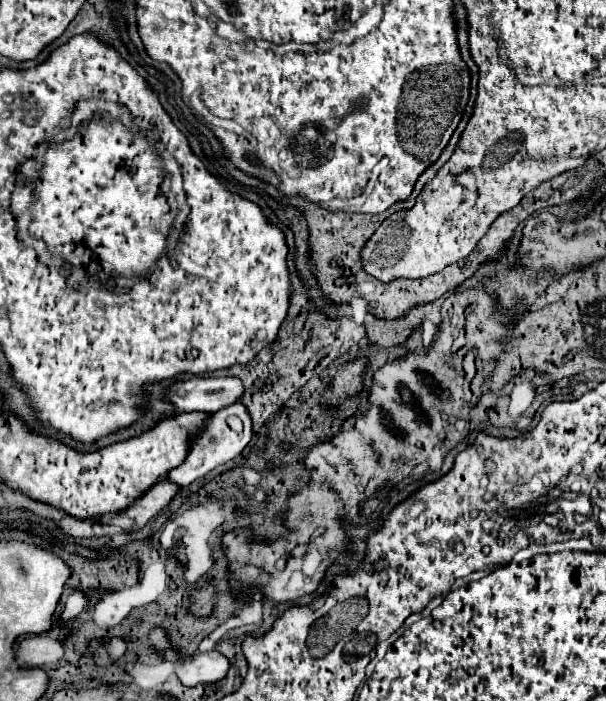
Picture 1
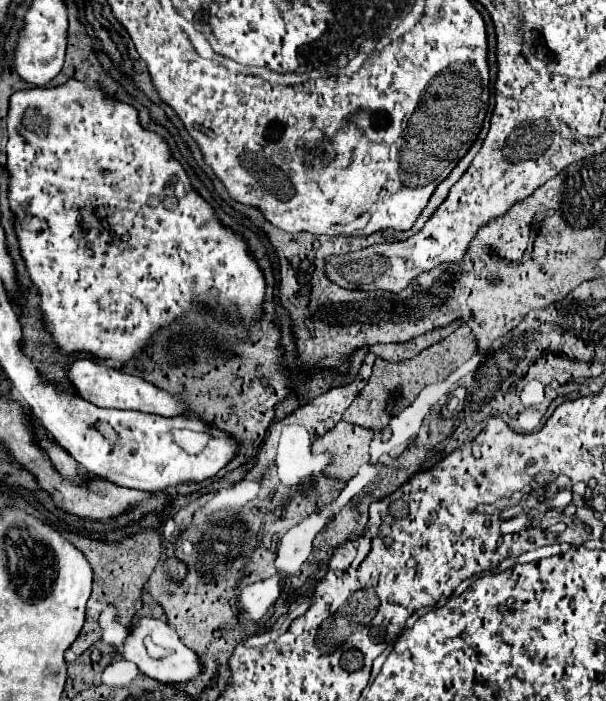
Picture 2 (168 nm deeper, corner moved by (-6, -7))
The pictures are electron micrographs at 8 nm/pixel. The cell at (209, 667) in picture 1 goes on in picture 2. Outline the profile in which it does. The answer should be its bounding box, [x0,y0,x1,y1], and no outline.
[121,617,201,683]

